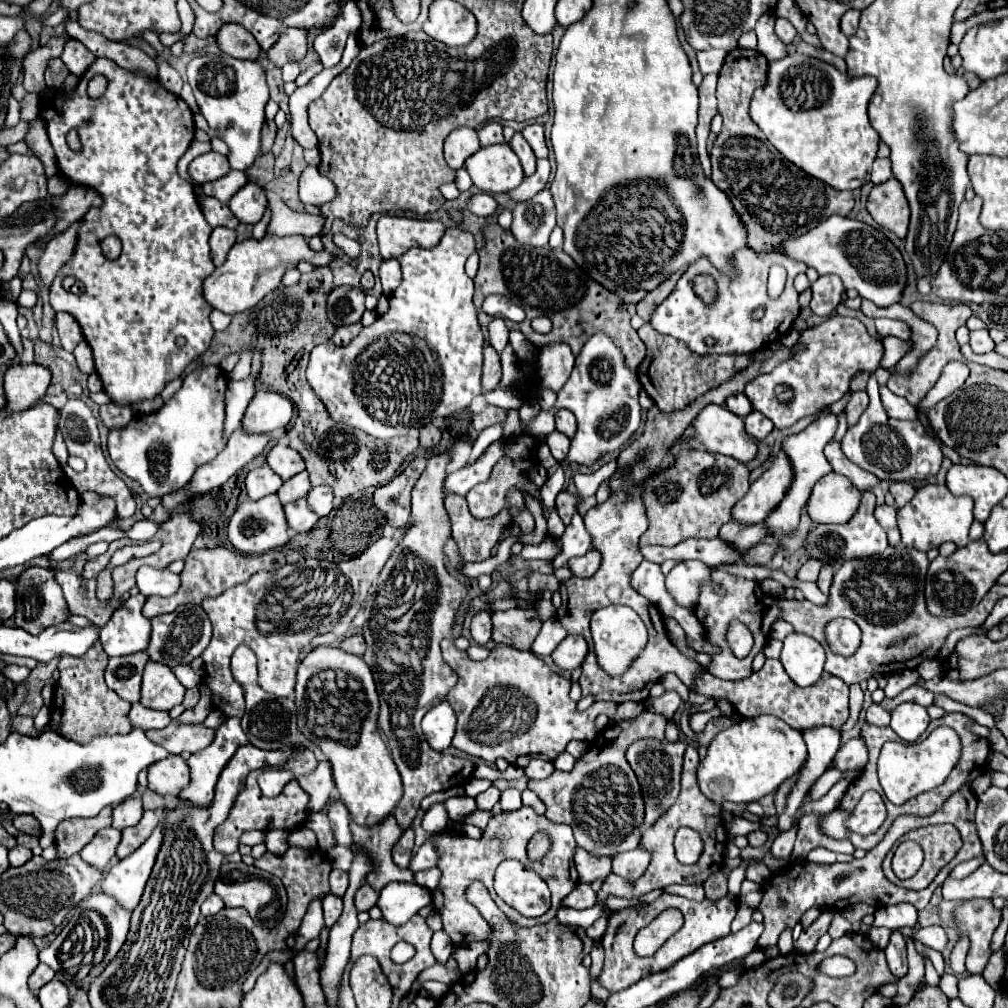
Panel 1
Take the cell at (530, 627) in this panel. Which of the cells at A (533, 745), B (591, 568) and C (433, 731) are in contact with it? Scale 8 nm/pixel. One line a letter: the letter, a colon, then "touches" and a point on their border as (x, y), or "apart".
A: touches (514, 647)
B: apart
C: apart

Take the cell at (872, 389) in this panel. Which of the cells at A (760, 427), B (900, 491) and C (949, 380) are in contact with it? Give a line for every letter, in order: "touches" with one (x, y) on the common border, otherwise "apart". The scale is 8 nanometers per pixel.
A: apart
B: touches (899, 480)
C: touches (924, 426)

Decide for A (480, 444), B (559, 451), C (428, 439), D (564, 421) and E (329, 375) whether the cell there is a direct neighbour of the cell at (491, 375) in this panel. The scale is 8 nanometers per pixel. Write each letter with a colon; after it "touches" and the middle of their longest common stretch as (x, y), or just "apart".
A: apart
B: apart
C: apart
D: apart
E: touches (481, 368)

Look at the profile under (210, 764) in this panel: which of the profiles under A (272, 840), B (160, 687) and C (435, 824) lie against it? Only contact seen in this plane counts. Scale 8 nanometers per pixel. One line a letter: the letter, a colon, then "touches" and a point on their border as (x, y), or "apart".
A: apart
B: apart
C: apart

